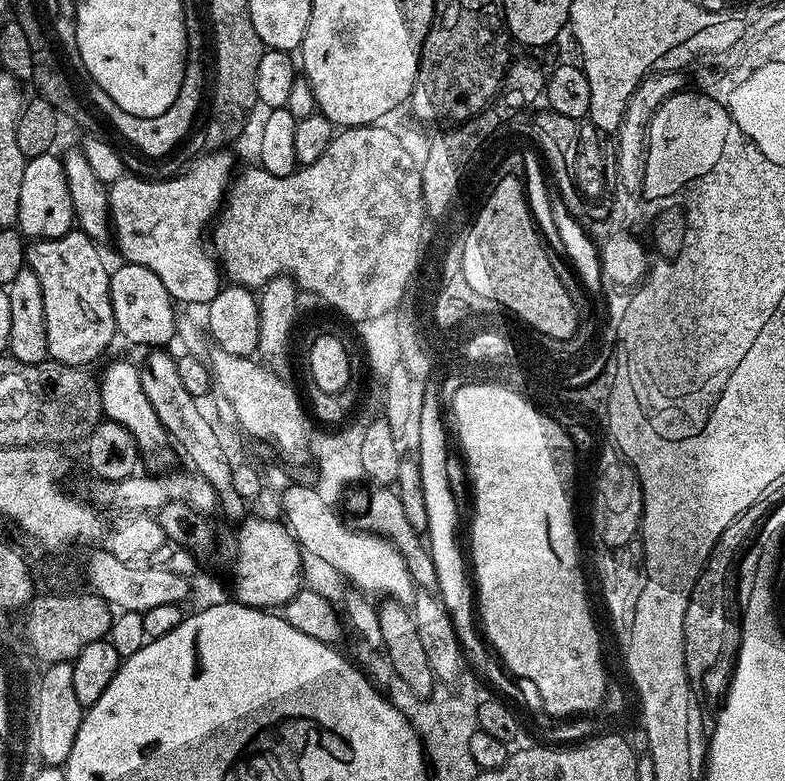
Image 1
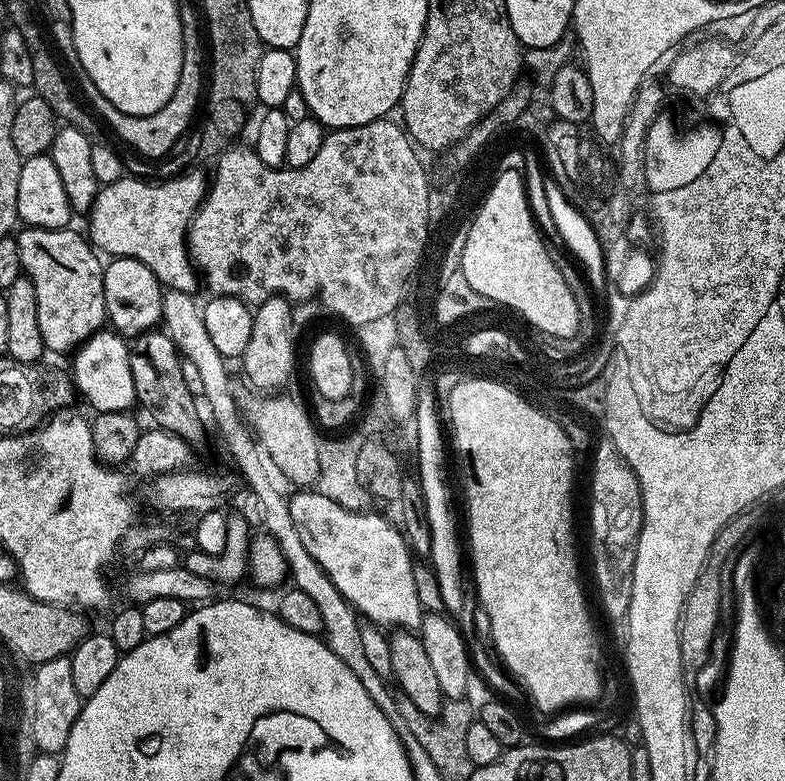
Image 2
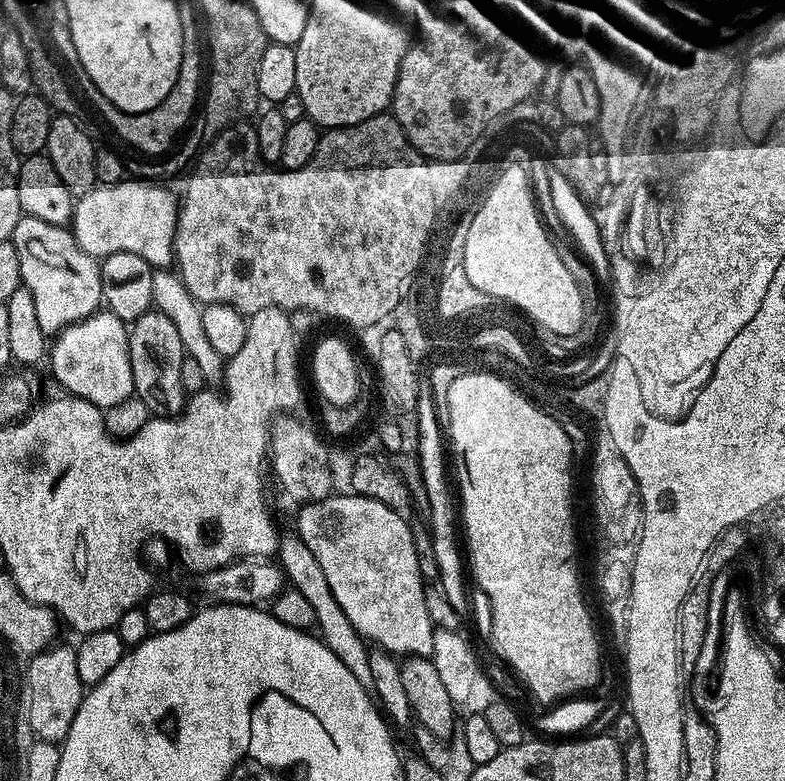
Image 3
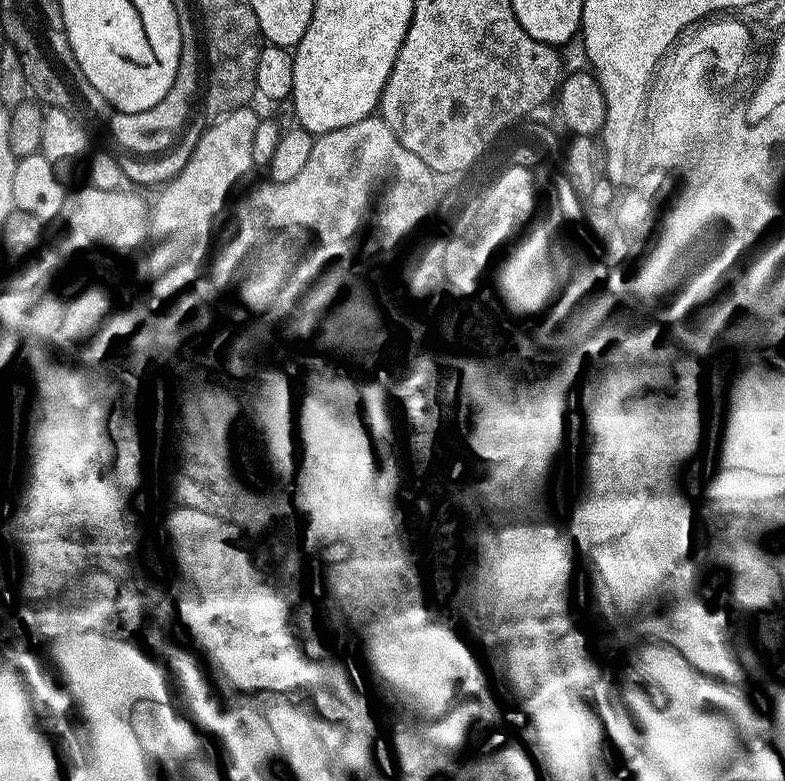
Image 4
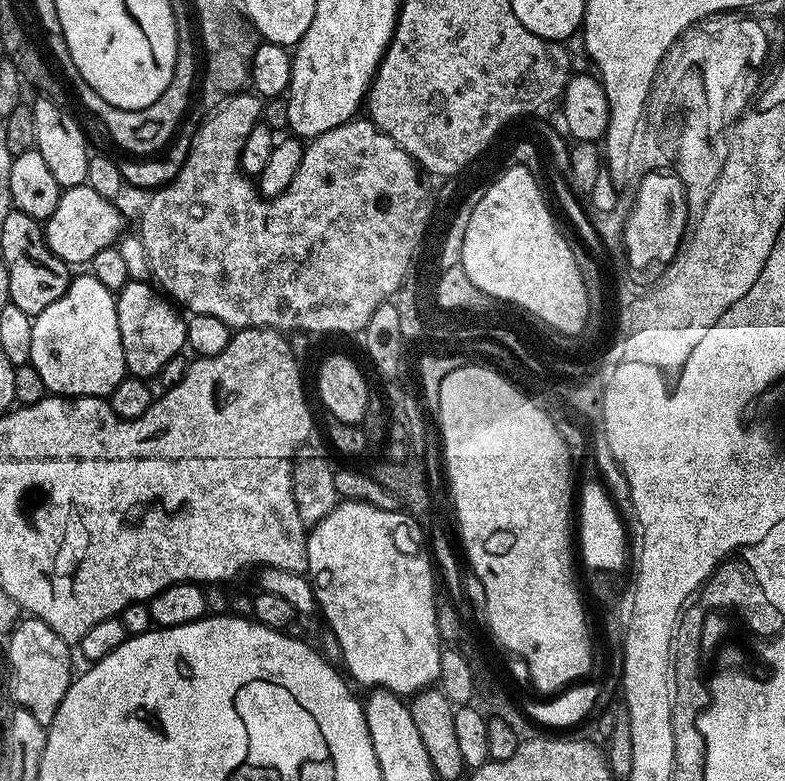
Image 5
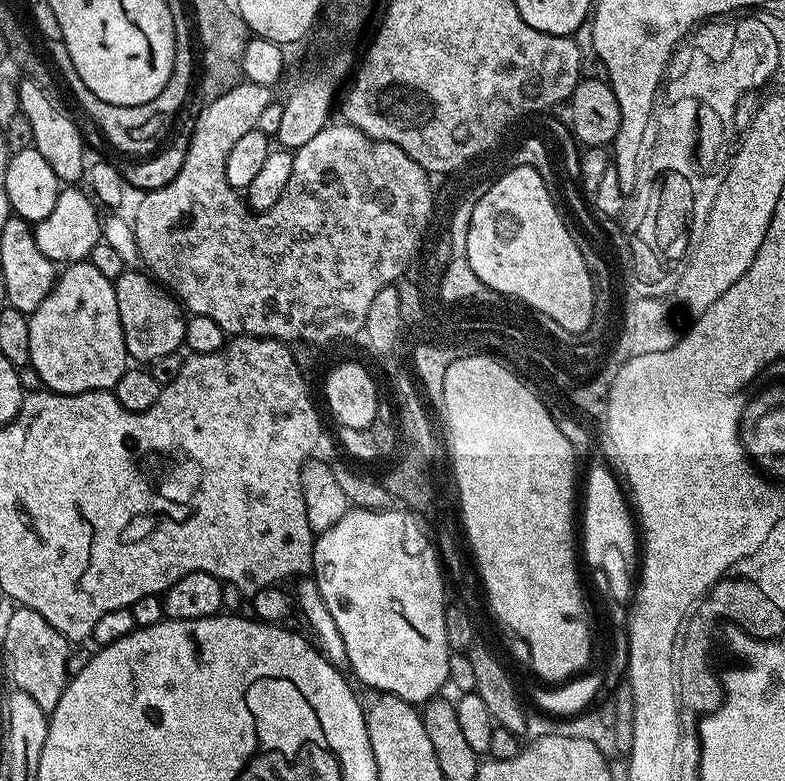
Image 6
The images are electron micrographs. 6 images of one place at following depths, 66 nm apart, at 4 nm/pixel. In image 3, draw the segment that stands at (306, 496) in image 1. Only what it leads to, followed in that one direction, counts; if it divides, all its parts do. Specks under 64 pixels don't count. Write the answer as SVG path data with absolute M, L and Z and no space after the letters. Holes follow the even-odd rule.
M331 494L324 500L305 503L299 510L301 512L294 526L295 531L299 533L302 542L310 548L310 553L314 554L314 558L326 574L330 590L353 624L354 630L365 641L391 654L404 652L403 654L431 657L434 629L430 622L430 614L426 614L425 581L419 574L409 521L394 514L390 506L382 506L382 502L374 498L355 494Z

